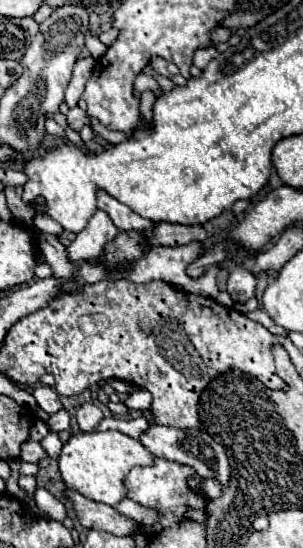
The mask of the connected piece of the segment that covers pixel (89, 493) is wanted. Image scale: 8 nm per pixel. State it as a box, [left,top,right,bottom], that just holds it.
[58,430,154,504]

